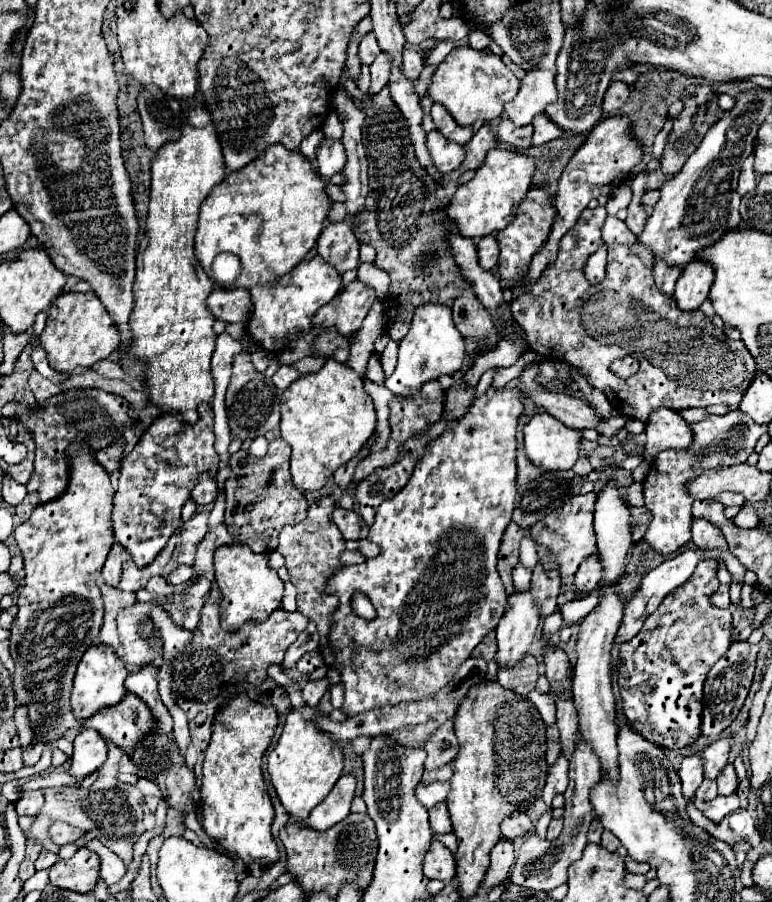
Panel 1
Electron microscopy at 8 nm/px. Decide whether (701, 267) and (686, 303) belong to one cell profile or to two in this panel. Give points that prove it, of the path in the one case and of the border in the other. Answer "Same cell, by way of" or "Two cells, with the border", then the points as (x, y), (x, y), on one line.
Same cell, by way of (689, 285)

